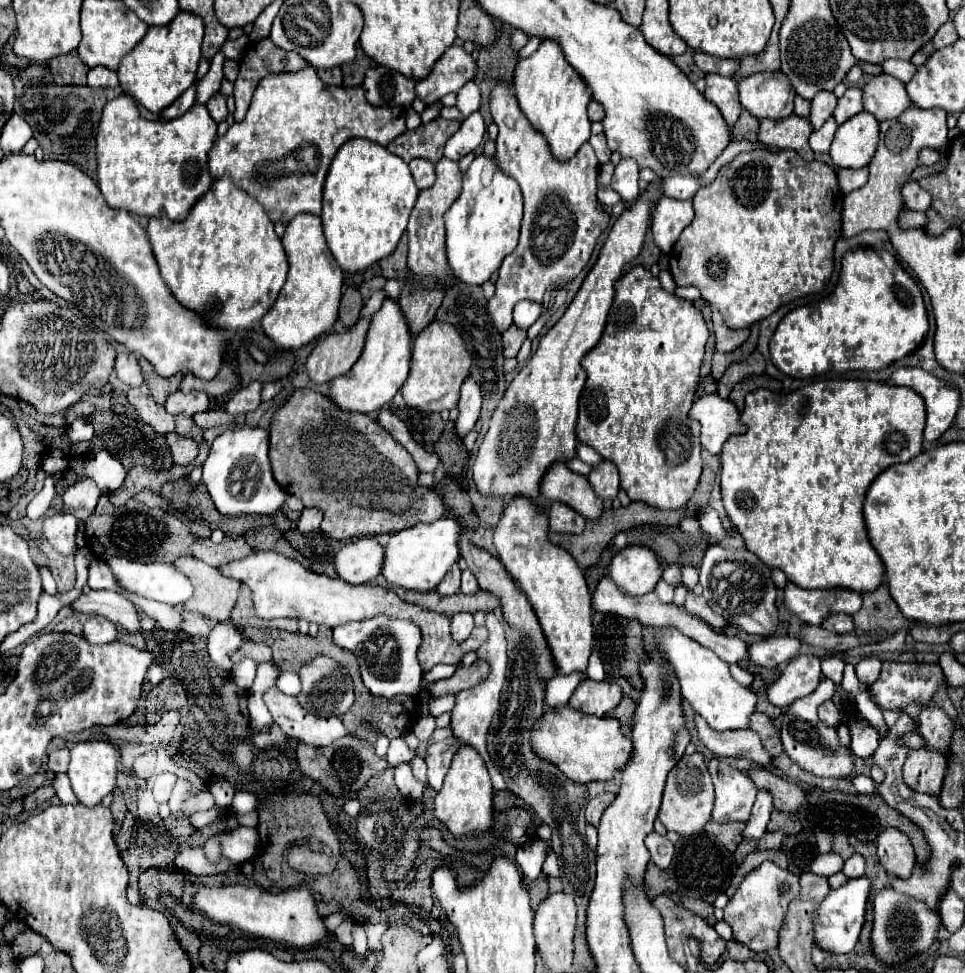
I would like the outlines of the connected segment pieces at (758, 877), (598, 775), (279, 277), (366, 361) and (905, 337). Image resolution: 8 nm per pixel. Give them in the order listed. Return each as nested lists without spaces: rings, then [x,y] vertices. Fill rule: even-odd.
[[[764,862],[758,868],[754,868],[724,908],[724,922],[732,928],[734,940],[746,944],[754,952],[776,948],[780,936],[778,932],[784,924],[784,916],[788,914],[788,906],[794,900],[794,896],[800,894],[798,882],[800,878],[796,874],[778,868],[774,862]]]
[[[568,706],[556,712],[544,712],[536,726],[532,726],[532,746],[540,758],[554,762],[570,780],[578,784],[588,784],[594,780],[606,782],[614,778],[618,770],[626,768],[634,752],[632,740],[622,734],[620,722],[616,718],[594,718],[574,712]]]
[[[230,176],[214,180],[210,190],[192,206],[184,220],[172,222],[166,216],[154,216],[150,218],[146,232],[160,274],[170,292],[184,308],[198,314],[202,322],[212,330],[238,334],[254,328],[264,318],[268,308],[272,308],[278,292],[286,282],[286,252],[274,232],[274,224],[252,196],[232,184]]]
[[[386,298],[380,310],[370,320],[362,356],[350,368],[350,372],[330,382],[330,400],[342,410],[350,410],[350,412],[366,414],[380,410],[384,404],[388,404],[394,398],[394,394],[402,388],[402,384],[408,378],[412,344],[414,344],[414,336],[408,328],[408,322],[404,320],[404,312],[400,304],[392,298]]]
[[[872,248],[848,250],[842,258],[842,270],[834,292],[824,298],[818,308],[800,306],[788,312],[772,340],[770,356],[778,370],[794,378],[810,378],[826,372],[848,372],[848,370],[882,370],[892,362],[914,352],[928,334],[928,316],[924,308],[924,298],[914,278],[898,264],[892,254],[878,252]],[[846,348],[854,350],[854,356],[846,356]]]

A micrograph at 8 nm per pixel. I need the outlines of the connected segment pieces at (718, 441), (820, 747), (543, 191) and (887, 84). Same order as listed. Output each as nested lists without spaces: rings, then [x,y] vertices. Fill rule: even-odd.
[[[718,394],[698,398],[690,410],[690,418],[702,424],[700,440],[710,454],[720,454],[728,436],[746,432],[740,424],[738,408],[730,400],[722,400]]]
[[[822,680],[820,686],[816,688],[816,692],[812,692],[812,696],[804,696],[800,700],[794,700],[788,708],[784,708],[784,712],[780,716],[780,740],[782,740],[784,752],[800,768],[804,768],[816,776],[844,778],[850,772],[850,756],[838,744],[836,728],[824,726],[816,716],[816,708],[824,700],[832,700],[834,694],[836,694],[836,684],[832,680]]]
[[[498,84],[492,90],[492,98],[490,98],[490,106],[492,106],[490,112],[492,112],[492,118],[498,126],[498,130],[500,130],[498,138],[496,138],[494,160],[496,160],[498,168],[504,170],[506,176],[516,178],[516,182],[522,188],[522,196],[524,196],[524,220],[522,220],[522,230],[520,230],[520,242],[518,242],[516,250],[502,262],[500,272],[498,272],[498,280],[496,280],[496,294],[488,300],[488,314],[492,316],[492,322],[496,324],[496,328],[500,332],[504,332],[512,326],[512,310],[520,300],[532,300],[532,302],[540,304],[548,290],[558,292],[566,284],[570,284],[580,274],[580,270],[586,266],[586,262],[590,260],[596,238],[600,236],[600,232],[610,222],[610,216],[596,208],[596,202],[598,202],[596,178],[598,178],[600,164],[596,160],[592,146],[584,144],[576,152],[576,156],[568,162],[554,160],[550,156],[550,148],[546,144],[546,140],[542,138],[542,134],[536,132],[528,124],[524,114],[520,112],[520,108],[516,104],[516,96],[512,92],[514,92],[512,86]]]
[[[880,74],[864,86],[864,110],[874,114],[878,122],[892,120],[908,108],[912,108],[912,100],[898,78]]]

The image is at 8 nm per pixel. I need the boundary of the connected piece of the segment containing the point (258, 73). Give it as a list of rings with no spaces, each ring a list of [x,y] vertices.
[[[262,38],[252,44],[248,54],[240,62],[240,74],[234,82],[236,112],[234,118],[240,122],[248,110],[256,84],[272,72],[296,72],[306,66],[306,60],[296,52],[284,52],[270,38]]]

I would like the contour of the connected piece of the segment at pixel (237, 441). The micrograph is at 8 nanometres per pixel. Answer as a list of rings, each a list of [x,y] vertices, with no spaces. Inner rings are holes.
[[[248,426],[236,427],[234,430],[222,432],[210,446],[208,458],[202,464],[202,482],[216,504],[216,508],[222,514],[230,516],[240,516],[240,514],[274,514],[276,510],[282,508],[286,500],[286,492],[276,484],[272,472],[270,472],[270,462],[268,462],[268,430],[262,428],[250,428]]]

